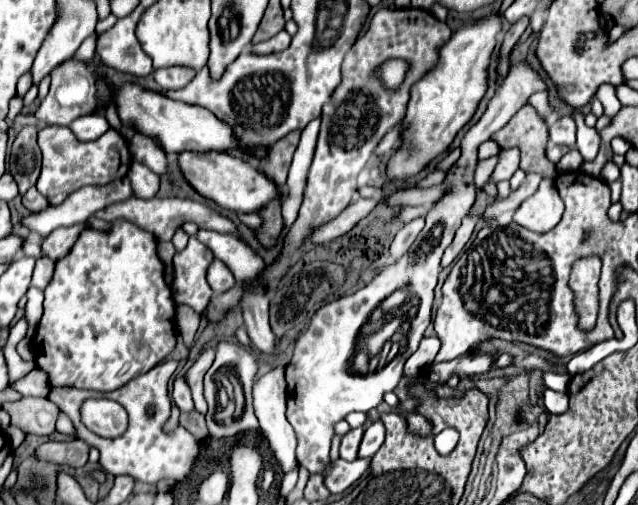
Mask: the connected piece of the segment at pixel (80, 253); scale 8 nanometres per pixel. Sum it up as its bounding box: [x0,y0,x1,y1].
[35,220,175,390]

